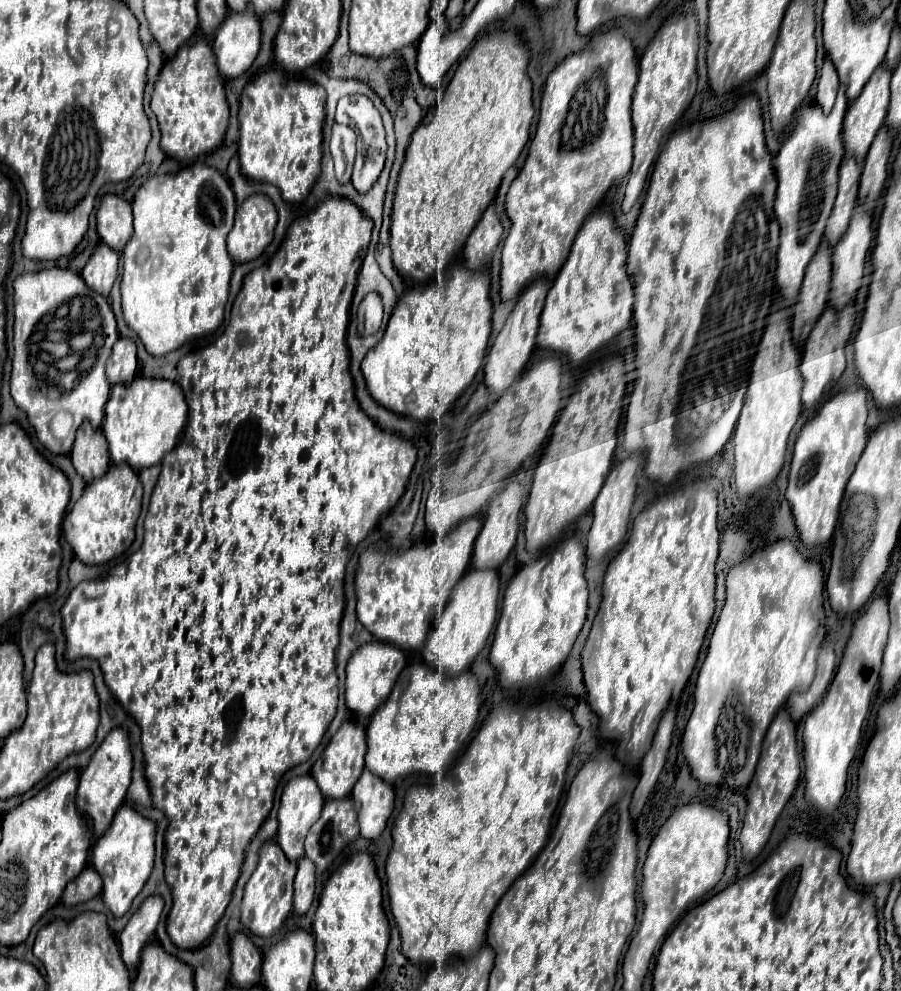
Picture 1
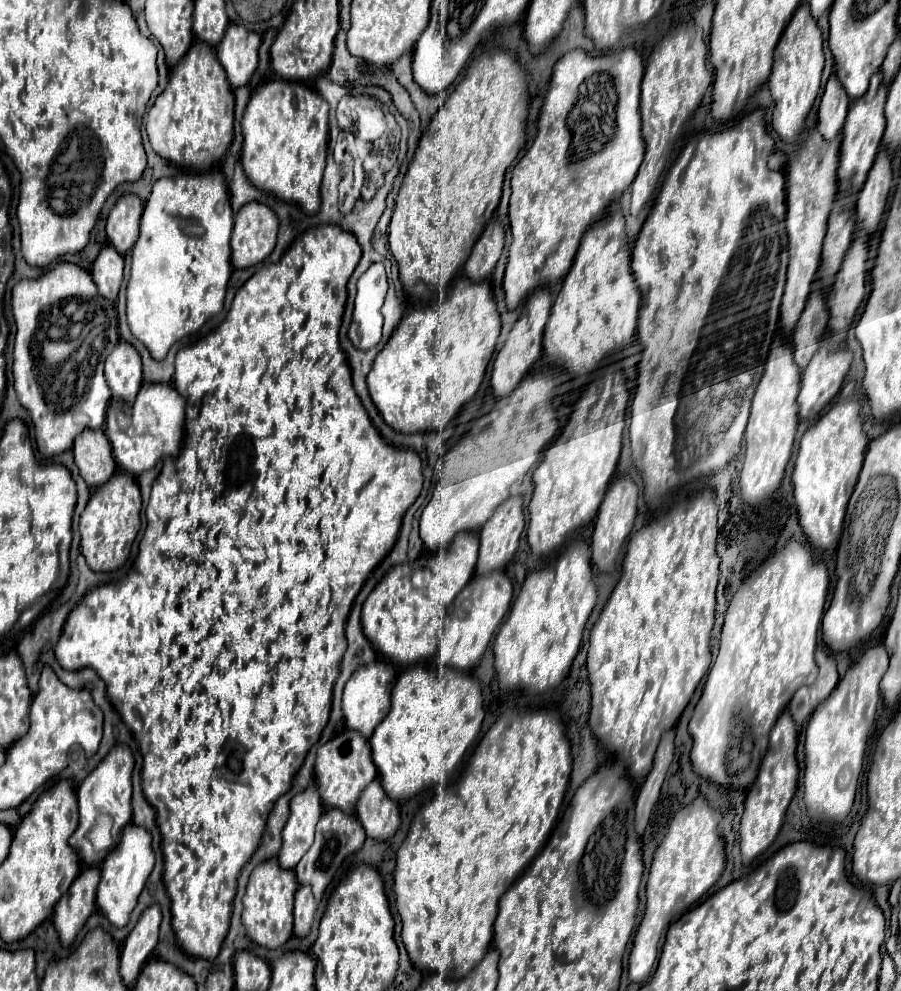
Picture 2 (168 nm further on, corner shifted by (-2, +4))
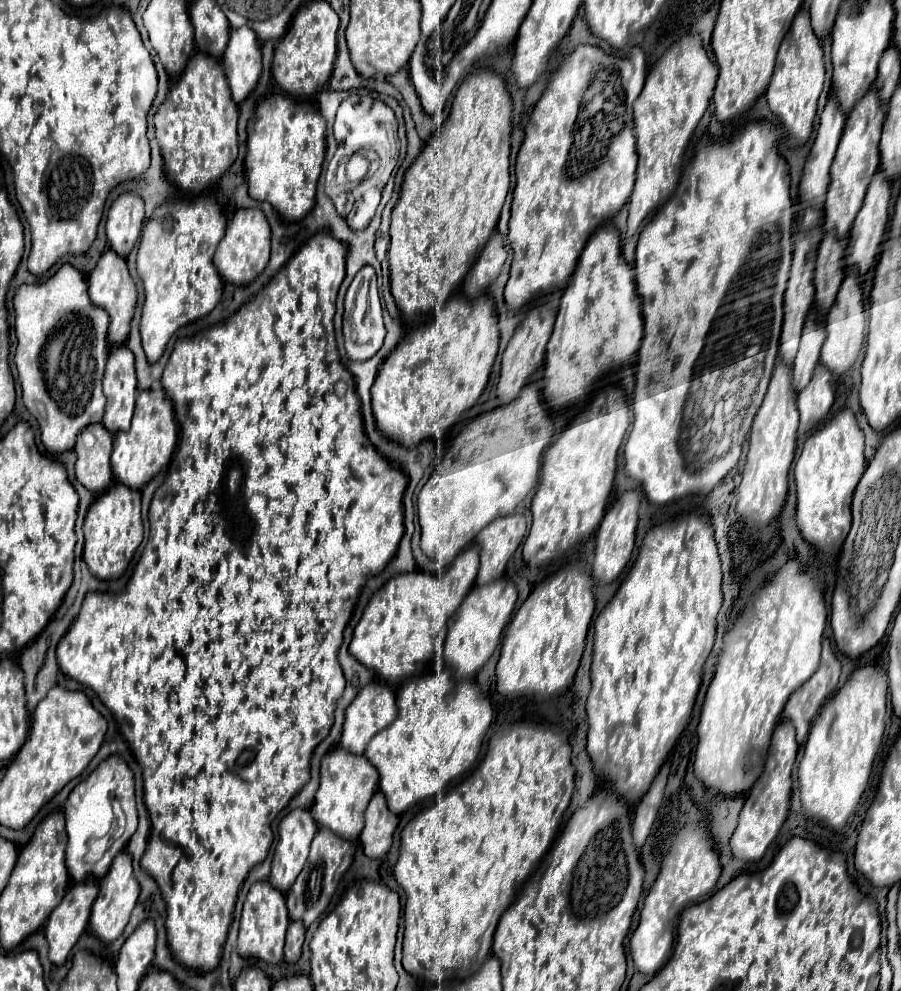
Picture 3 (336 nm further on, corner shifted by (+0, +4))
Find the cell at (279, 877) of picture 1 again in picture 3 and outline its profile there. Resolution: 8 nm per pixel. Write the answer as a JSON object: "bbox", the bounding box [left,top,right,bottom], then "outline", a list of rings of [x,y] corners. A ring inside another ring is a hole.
{"bbox":[238,879,290,963],"outline":[[[268,879],[256,881],[250,887],[246,901],[244,901],[240,933],[238,933],[238,953],[242,957],[252,955],[252,957],[258,957],[268,963],[278,963],[284,957],[282,949],[284,949],[284,935],[286,935],[288,925],[290,925],[290,917],[288,917],[284,893],[278,891],[276,887],[272,887]]]}

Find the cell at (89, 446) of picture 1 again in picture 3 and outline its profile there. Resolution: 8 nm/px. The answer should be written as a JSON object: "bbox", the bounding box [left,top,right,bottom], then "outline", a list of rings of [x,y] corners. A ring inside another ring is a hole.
{"bbox":[76,425,112,493],"outline":[[[88,425],[76,439],[76,477],[92,493],[102,493],[112,483],[112,433],[104,425]]]}

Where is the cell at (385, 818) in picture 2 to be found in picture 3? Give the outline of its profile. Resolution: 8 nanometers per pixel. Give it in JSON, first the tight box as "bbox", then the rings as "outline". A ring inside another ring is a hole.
{"bbox":[360,791,398,859],"outline":[[[376,791],[368,803],[366,823],[364,823],[364,829],[360,835],[364,853],[372,859],[384,857],[392,845],[392,835],[394,835],[396,827],[398,827],[398,815],[394,815],[388,809],[384,795],[380,791]]]}

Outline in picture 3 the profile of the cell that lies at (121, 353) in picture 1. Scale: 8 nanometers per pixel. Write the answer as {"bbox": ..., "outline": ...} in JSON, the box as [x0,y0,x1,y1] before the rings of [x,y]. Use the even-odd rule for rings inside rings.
{"bbox":[102,345,138,433],"outline":[[[118,345],[110,351],[104,373],[106,411],[102,425],[116,433],[128,431],[134,413],[134,397],[138,393],[134,353],[126,345]]]}

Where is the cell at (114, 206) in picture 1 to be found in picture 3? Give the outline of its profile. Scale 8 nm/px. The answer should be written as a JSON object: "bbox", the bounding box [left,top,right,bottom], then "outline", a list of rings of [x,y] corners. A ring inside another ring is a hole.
{"bbox":[106,193,144,257],"outline":[[[124,193],[112,203],[106,219],[106,235],[108,245],[120,257],[126,257],[136,245],[144,217],[144,201],[134,193]]]}

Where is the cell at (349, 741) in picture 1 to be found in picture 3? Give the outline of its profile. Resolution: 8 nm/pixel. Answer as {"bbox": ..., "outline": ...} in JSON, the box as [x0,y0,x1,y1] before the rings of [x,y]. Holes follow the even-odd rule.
{"bbox":[310,747,378,841],"outline":[[[334,747],[322,757],[320,787],[316,791],[316,799],[310,811],[318,825],[332,829],[344,839],[352,837],[352,841],[356,841],[364,827],[364,809],[372,799],[372,793],[376,793],[376,787],[378,787],[376,767],[364,755],[354,755],[344,747]]]}

